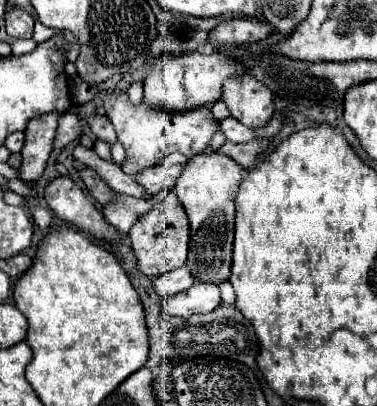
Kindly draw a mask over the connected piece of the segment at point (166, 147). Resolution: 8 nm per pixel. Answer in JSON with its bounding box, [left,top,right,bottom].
[104,90,218,176]

